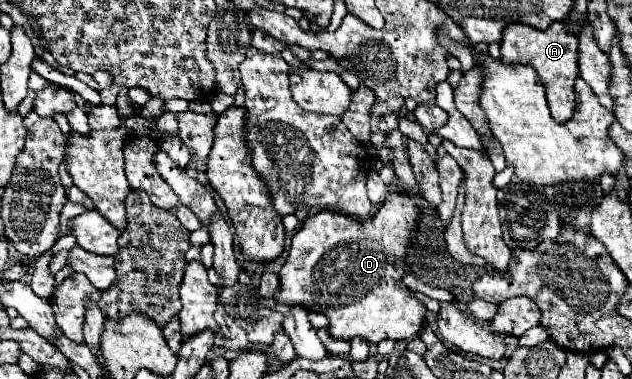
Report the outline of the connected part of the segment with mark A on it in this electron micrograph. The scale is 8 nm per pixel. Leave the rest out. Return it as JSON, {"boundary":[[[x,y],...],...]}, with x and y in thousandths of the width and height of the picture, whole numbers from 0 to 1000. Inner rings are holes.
{"boundary":[[[878,58],[875,69],[869,69],[869,79],[843,79],[840,69],[831,69],[831,63],[805,63],[796,79],[793,158],[802,169],[843,174],[853,206],[859,206],[872,306],[881,322],[897,322],[907,306],[907,285],[910,285],[907,222],[916,206],[913,100],[888,58]]]}

